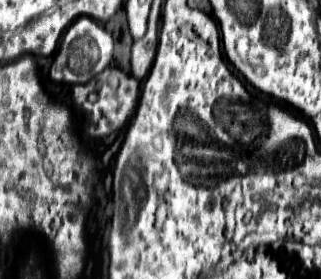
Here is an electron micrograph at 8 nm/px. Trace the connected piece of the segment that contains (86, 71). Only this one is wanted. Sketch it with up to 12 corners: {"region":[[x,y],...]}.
{"region":[[94,19],[68,27],[50,79],[86,83],[110,65],[112,35]]}

